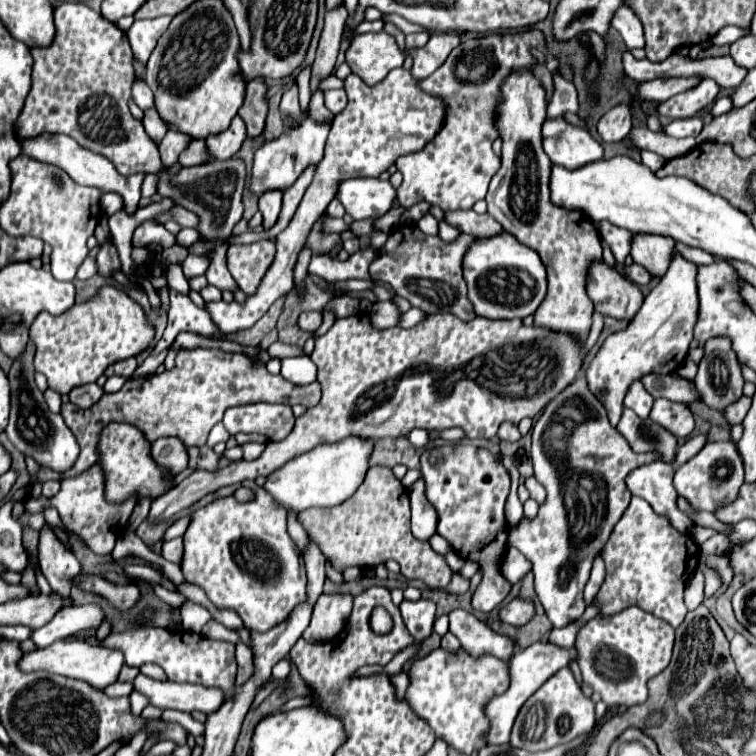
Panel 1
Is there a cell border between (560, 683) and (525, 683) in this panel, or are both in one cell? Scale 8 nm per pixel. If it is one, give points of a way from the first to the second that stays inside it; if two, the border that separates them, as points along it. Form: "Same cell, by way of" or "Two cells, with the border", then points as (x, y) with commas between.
Two cells, with the border (509, 744), (511, 730), (522, 705), (552, 675), (555, 675), (564, 667), (569, 667)

